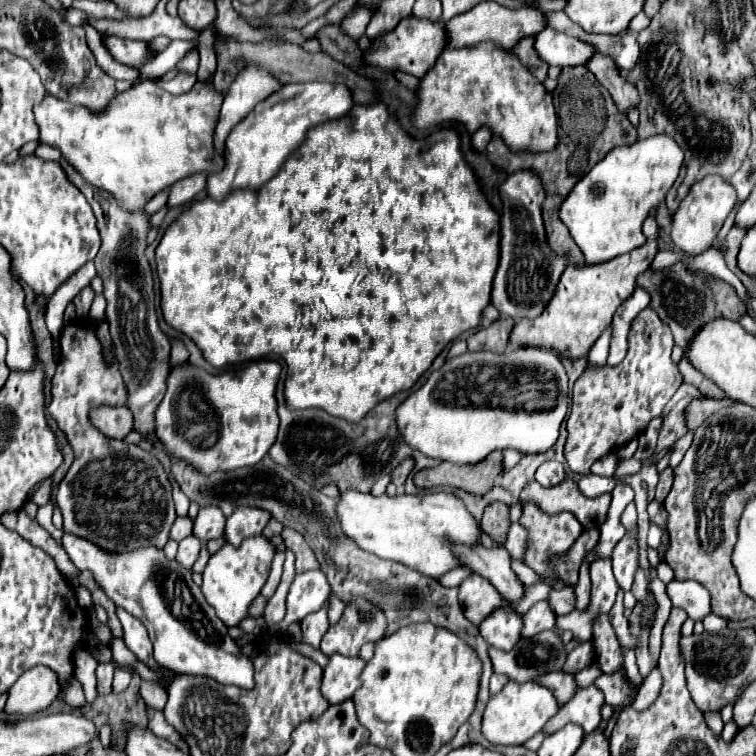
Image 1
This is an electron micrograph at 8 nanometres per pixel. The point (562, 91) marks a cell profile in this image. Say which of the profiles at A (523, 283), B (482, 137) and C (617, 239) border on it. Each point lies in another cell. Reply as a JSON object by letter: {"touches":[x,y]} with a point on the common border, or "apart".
{"A":{"touches":[541,211]},"B":{"touches":[488,142]},"C":{"touches":[572,190]}}

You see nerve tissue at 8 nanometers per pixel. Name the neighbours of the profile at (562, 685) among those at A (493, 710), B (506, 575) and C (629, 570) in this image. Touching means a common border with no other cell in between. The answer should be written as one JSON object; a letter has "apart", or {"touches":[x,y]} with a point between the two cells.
{"A":{"touches":[549,690]},"B":"apart","C":"apart"}

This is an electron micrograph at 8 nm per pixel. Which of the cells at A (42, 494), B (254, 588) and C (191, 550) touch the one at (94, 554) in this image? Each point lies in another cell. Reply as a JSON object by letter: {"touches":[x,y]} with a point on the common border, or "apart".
{"A":"apart","B":{"touches":[212,607]},"C":{"touches":[181,565]}}

